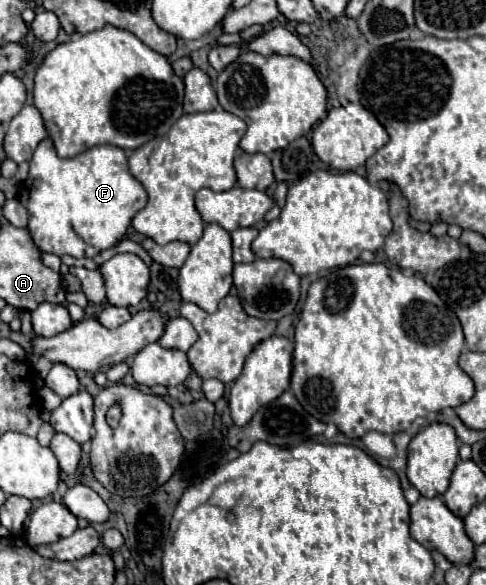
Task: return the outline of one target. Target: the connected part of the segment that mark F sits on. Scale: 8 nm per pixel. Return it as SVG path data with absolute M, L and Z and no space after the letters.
M44 138L32 160L30 160L30 178L24 182L22 198L28 210L28 230L32 234L34 244L42 252L50 252L56 256L74 256L74 258L94 258L100 250L116 246L130 226L134 214L142 210L148 202L148 194L144 186L128 172L128 160L122 148L104 144L84 150L74 158L60 158L54 150L50 138Z

